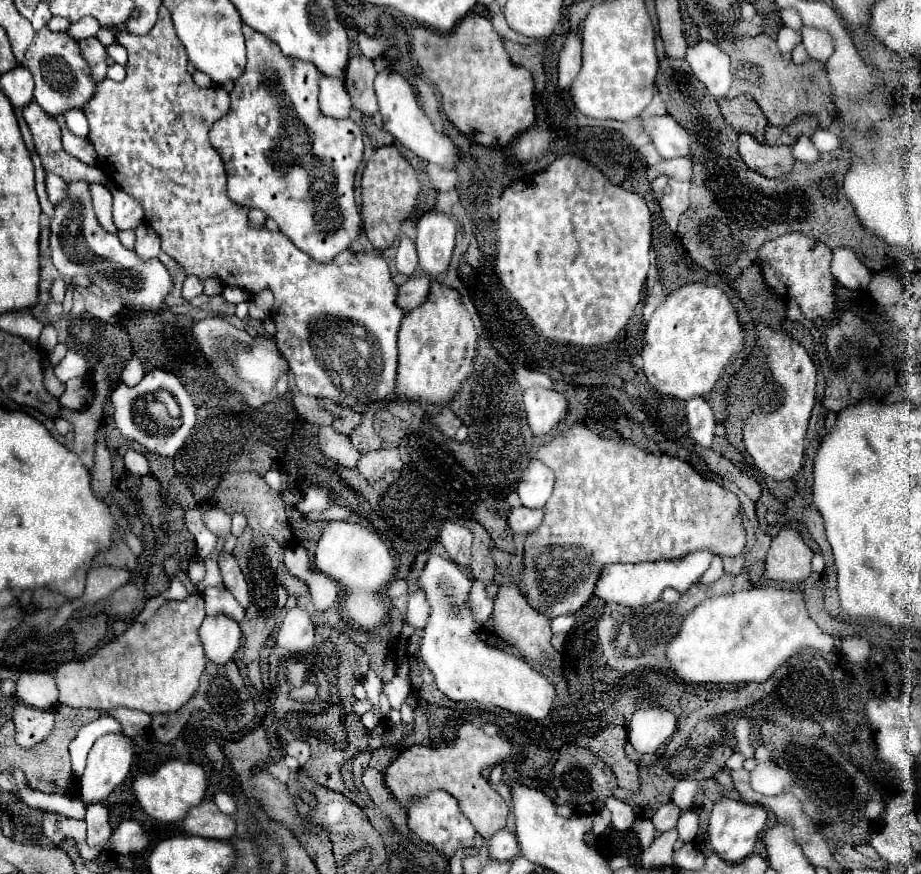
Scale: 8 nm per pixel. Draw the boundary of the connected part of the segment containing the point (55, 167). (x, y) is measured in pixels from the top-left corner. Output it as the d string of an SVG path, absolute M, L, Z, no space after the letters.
M32 101L32 103L28 103L28 105L24 107L24 119L26 119L26 123L28 123L28 127L30 127L32 135L34 135L36 151L38 151L38 157L40 157L40 161L42 161L46 173L54 173L54 175L62 177L66 183L68 183L68 181L70 181L70 183L72 183L72 181L86 181L86 183L100 183L100 185L104 185L104 187L110 185L110 179L108 179L108 175L104 173L104 169L100 169L98 165L86 165L86 163L82 163L80 159L76 159L76 157L72 157L70 153L64 151L64 147L62 147L62 137L60 137L60 127L58 127L56 119L48 117L48 113L44 113L44 109L40 109L40 105L36 105L36 101Z

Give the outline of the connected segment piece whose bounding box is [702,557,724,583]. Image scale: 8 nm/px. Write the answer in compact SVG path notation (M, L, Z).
M714 557L714 559L712 559L712 565L710 565L708 571L704 573L702 581L704 581L704 583L712 583L712 581L720 579L722 573L724 573L724 569L722 569L722 559L720 559L720 557Z

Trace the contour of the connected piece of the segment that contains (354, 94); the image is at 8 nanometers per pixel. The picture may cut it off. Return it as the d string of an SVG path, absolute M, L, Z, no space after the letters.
M354 57L346 65L346 91L352 99L352 107L362 111L364 115L372 117L378 111L376 103L376 93L374 93L374 83L376 71L370 59L366 57Z

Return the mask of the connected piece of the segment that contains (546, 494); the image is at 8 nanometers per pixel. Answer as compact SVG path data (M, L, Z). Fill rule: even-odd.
M530 461L524 477L518 485L518 495L524 507L544 507L554 489L554 473L536 461Z

